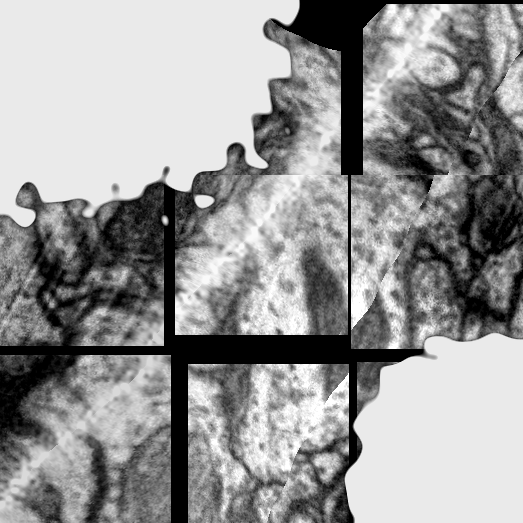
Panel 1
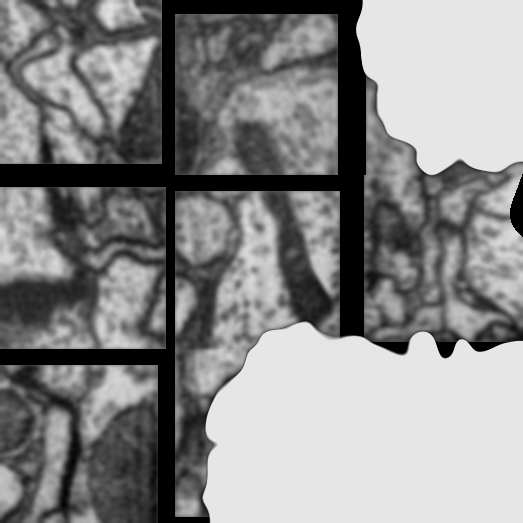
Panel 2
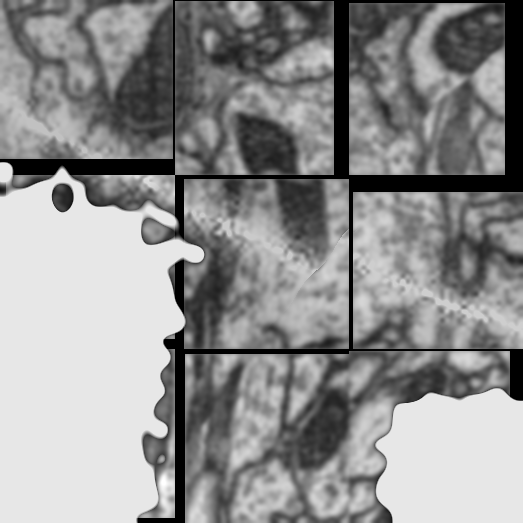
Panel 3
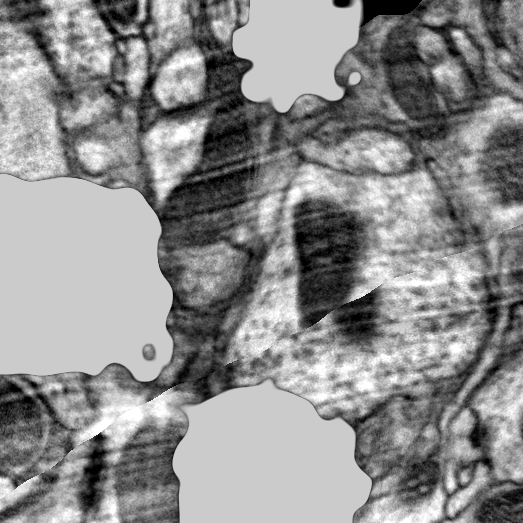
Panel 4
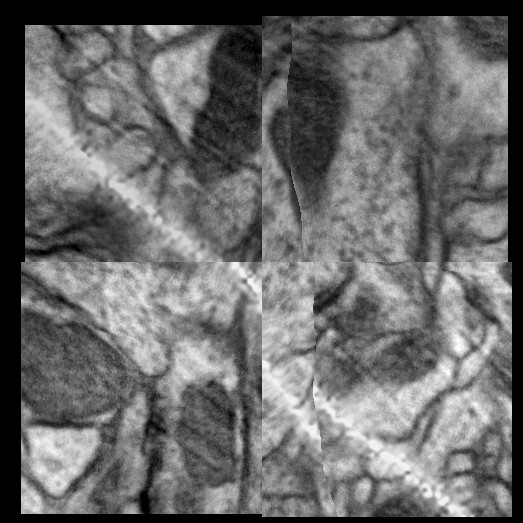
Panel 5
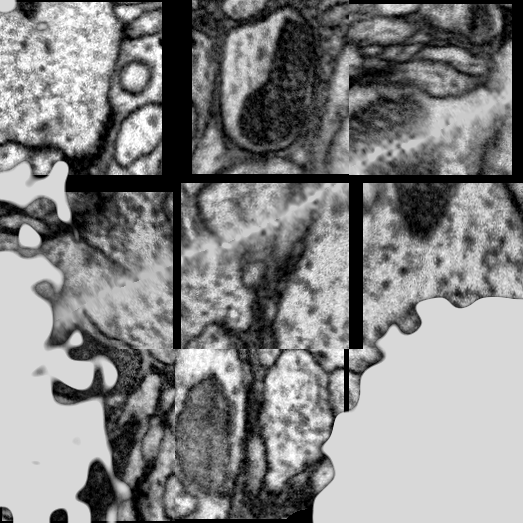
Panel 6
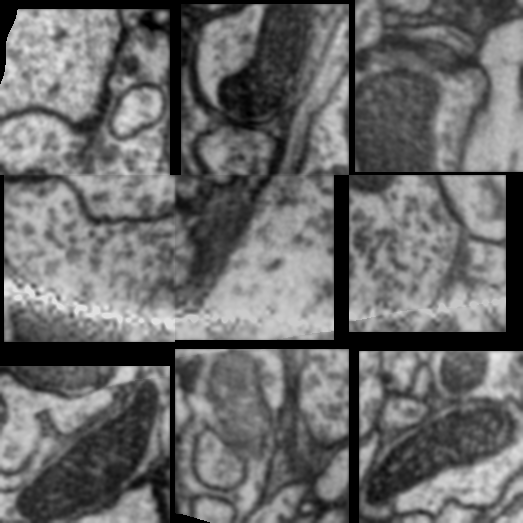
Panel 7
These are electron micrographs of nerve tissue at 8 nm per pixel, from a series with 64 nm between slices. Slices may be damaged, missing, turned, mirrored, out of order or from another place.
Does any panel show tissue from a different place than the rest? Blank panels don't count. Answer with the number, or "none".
none

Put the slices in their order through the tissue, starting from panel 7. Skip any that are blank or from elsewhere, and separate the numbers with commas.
7, 6, 5, 4, 3, 2, 1

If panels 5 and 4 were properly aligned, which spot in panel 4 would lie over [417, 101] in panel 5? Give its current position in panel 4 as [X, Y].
[444, 238]

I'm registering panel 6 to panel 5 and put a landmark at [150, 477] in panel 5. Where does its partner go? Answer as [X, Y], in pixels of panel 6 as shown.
[146, 472]

